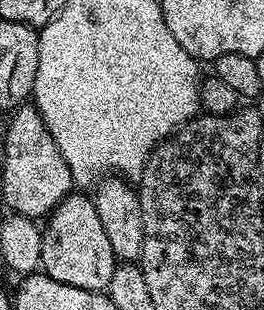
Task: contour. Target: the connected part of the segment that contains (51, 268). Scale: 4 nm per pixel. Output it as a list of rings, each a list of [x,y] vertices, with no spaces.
[[[86,193],[78,194],[82,195],[65,195],[45,220],[40,241],[41,270],[52,281],[60,281],[60,285],[76,285],[76,289],[102,293],[108,281],[112,281],[116,260],[93,198]]]

